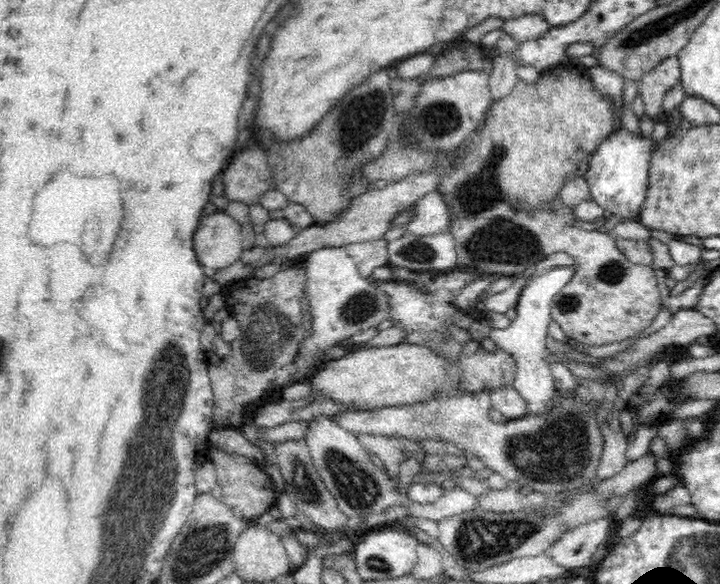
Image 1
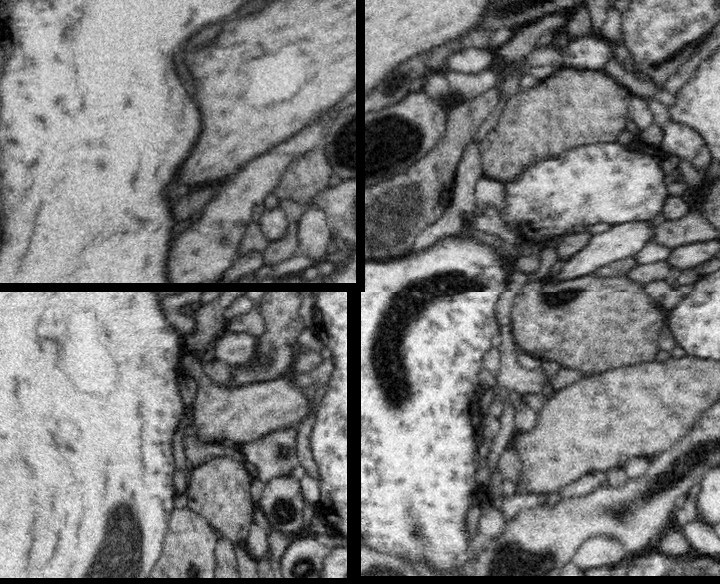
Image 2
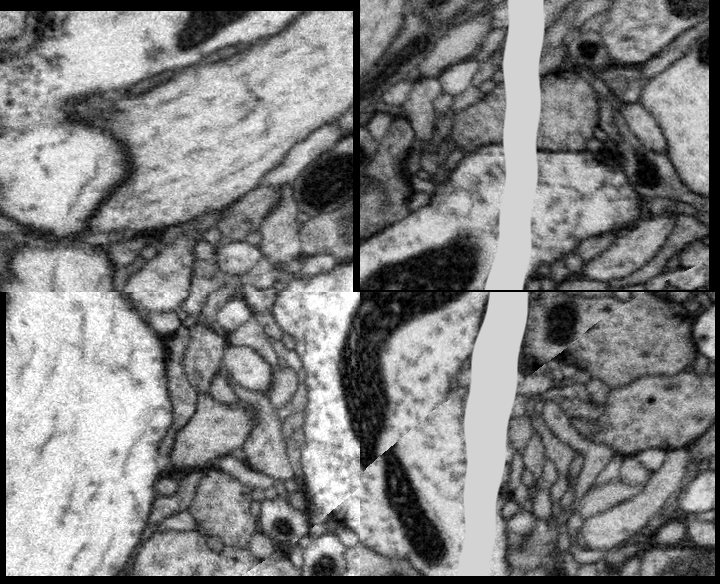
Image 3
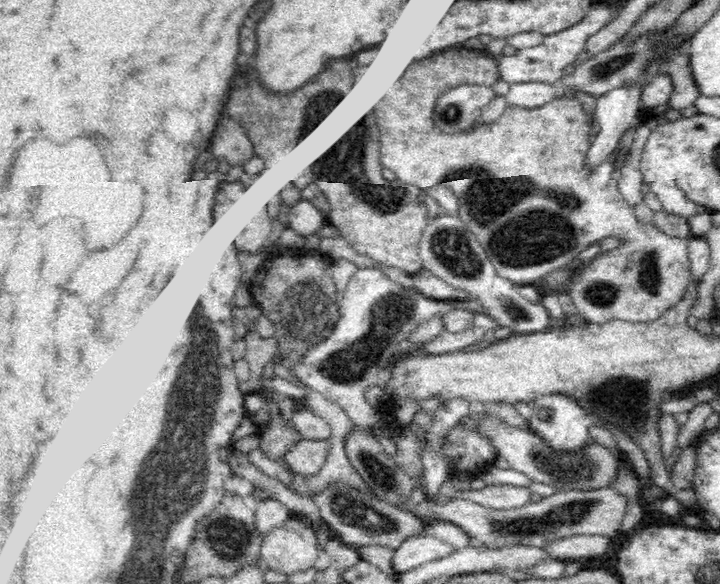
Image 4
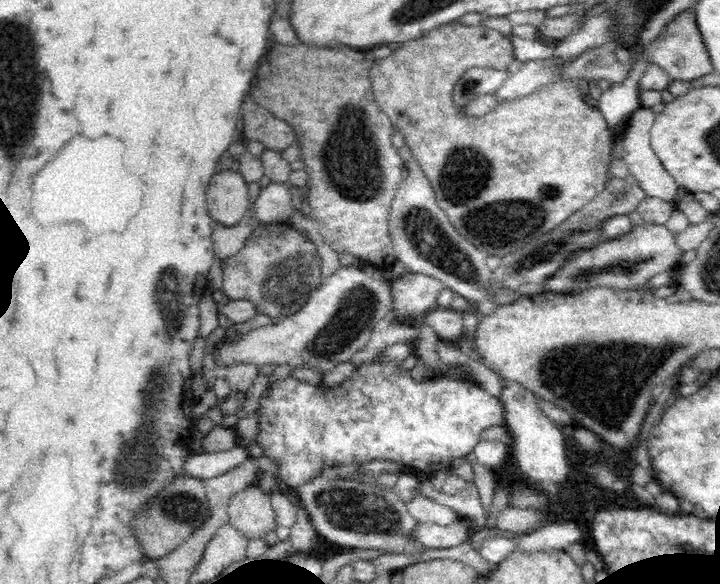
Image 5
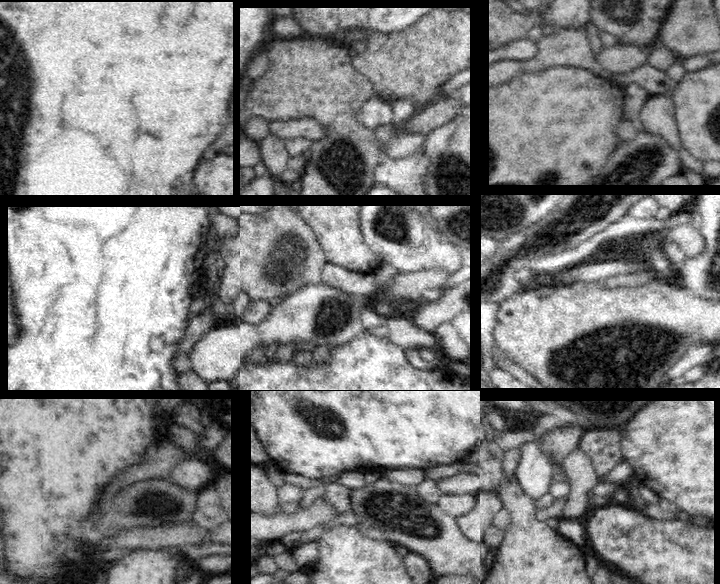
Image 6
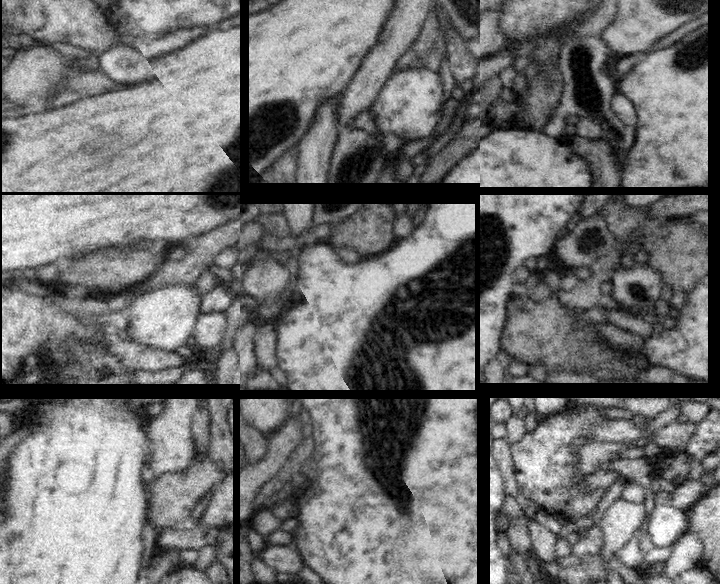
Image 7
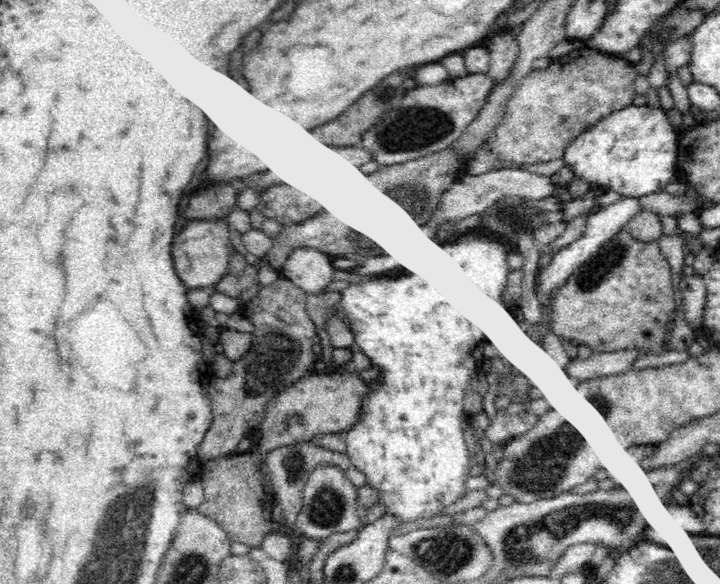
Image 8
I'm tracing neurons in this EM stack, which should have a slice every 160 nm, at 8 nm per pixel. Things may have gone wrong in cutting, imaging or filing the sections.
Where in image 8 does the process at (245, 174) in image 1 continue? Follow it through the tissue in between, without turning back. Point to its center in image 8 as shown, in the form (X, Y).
(214, 203)

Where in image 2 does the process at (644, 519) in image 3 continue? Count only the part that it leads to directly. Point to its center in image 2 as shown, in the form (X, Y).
(600, 551)

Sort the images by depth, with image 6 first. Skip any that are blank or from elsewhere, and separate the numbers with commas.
6, 5, 4, 1, 8, 2, 3, 7

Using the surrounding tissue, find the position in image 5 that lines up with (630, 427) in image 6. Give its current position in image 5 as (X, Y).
(640, 418)

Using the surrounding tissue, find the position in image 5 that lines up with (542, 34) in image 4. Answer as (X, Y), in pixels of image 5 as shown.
(540, 20)

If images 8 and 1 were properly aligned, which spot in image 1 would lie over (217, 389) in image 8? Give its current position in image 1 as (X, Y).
(212, 380)

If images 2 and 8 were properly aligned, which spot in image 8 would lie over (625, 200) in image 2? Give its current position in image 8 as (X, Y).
(631, 174)

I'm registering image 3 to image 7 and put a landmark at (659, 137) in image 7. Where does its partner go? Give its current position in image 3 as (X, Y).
(678, 169)

